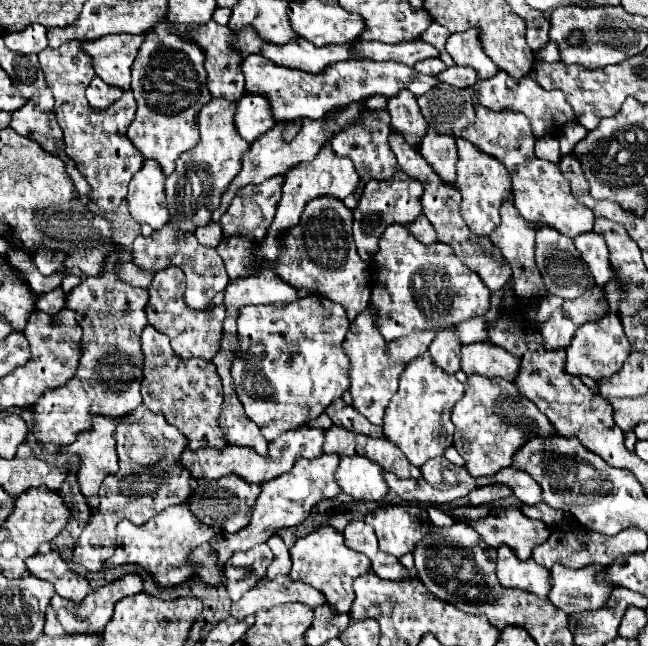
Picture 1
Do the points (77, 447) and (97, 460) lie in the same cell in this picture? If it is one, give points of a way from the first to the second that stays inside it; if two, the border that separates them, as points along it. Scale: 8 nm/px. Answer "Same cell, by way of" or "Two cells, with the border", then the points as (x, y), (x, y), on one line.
Same cell, by way of (87, 454)

